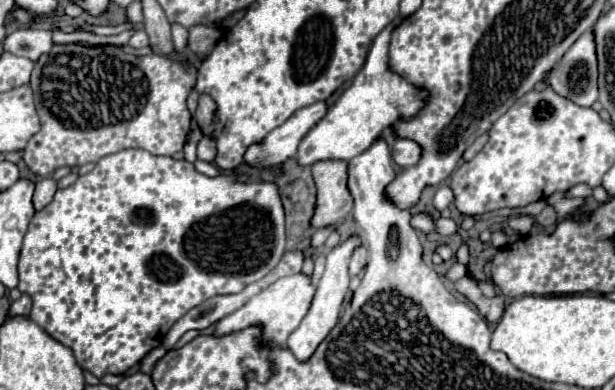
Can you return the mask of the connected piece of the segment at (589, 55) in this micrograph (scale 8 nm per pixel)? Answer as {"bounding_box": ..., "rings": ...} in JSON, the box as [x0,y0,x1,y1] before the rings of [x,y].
{"bounding_box":[548,29,598,107],"rings":[[[588,29],[552,69],[548,83],[558,95],[574,101],[576,105],[590,107],[598,99],[596,81],[598,81],[596,41],[594,31]]]}

